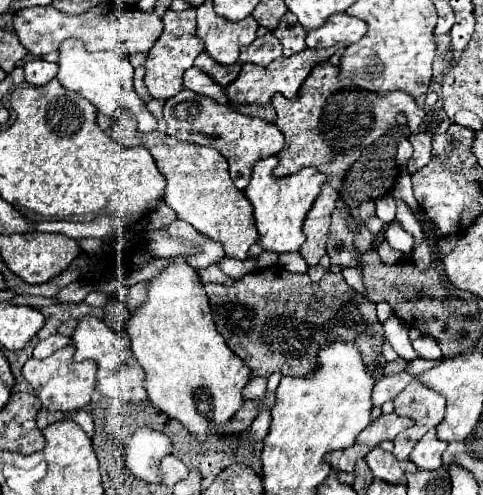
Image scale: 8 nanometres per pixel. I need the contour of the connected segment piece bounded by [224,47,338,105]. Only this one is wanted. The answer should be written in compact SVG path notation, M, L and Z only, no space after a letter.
M338 47L304 49L304 51L294 53L290 57L280 57L276 61L272 61L268 67L258 67L258 65L250 65L250 63L242 65L240 75L228 87L224 87L224 93L228 95L228 101L234 105L270 105L274 93L282 93L282 95L294 99L298 95L304 79L310 75L312 67L316 63L328 61L330 55L334 55L336 51L338 51Z

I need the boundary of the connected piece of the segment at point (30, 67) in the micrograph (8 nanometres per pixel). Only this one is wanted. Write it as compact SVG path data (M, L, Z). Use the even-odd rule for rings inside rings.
M36 59L24 65L26 81L30 85L46 85L56 77L56 63L48 63L44 59Z

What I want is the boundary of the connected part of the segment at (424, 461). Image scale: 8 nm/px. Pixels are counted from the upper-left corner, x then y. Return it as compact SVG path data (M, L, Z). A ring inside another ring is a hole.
M428 431L420 443L414 447L414 451L410 453L410 461L416 463L416 467L420 469L440 469L442 463L442 453L446 451L446 443L436 439L436 431Z

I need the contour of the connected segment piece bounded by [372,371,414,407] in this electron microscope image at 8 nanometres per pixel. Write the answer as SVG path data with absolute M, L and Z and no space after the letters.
M394 373L394 375L386 375L380 381L376 381L374 389L372 389L372 405L380 407L384 401L394 399L404 387L406 383L410 383L414 377L410 377L408 373Z

